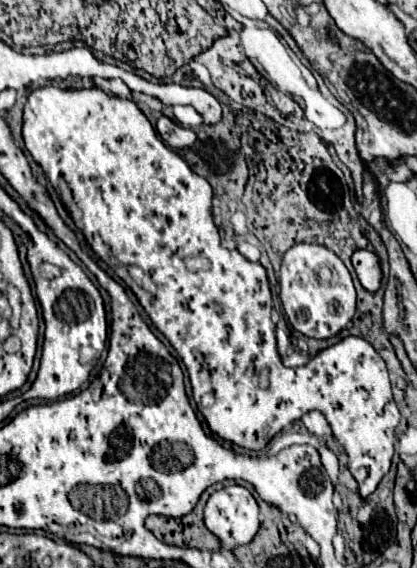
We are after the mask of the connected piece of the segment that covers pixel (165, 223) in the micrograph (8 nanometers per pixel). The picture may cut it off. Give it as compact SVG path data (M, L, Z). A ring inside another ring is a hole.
M38 88L28 96L24 106L22 136L28 152L42 166L53 188L57 189L57 175L68 182L76 198L74 202L84 214L82 232L86 242L130 286L156 328L170 340L186 364L194 400L210 430L222 440L234 442L242 448L262 450L284 426L300 420L310 410L320 410L330 422L336 440L348 454L348 470L358 480L360 496L370 496L382 476L390 470L396 440L394 430L400 422L386 362L380 354L364 338L348 336L318 352L314 366L302 366L302 378L296 376L294 368L282 364L276 346L276 324L270 318L272 292L266 270L262 264L244 258L238 250L222 246L218 226L214 224L210 184L194 174L190 166L162 142L134 100L108 96L100 88ZM186 256L192 256L192 262L204 262L204 266L210 268L190 272L184 266ZM130 264L140 266L144 274L152 278L158 288L154 294L148 294L132 280L124 268ZM206 396L210 396L210 402L202 402Z

